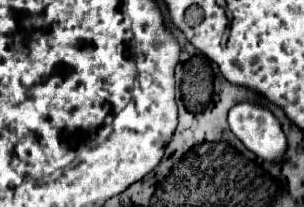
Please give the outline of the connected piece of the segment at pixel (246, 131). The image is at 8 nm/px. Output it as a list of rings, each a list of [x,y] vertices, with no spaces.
[[[238,102],[228,114],[230,130],[256,156],[276,162],[286,150],[284,132],[276,116],[260,102]]]

